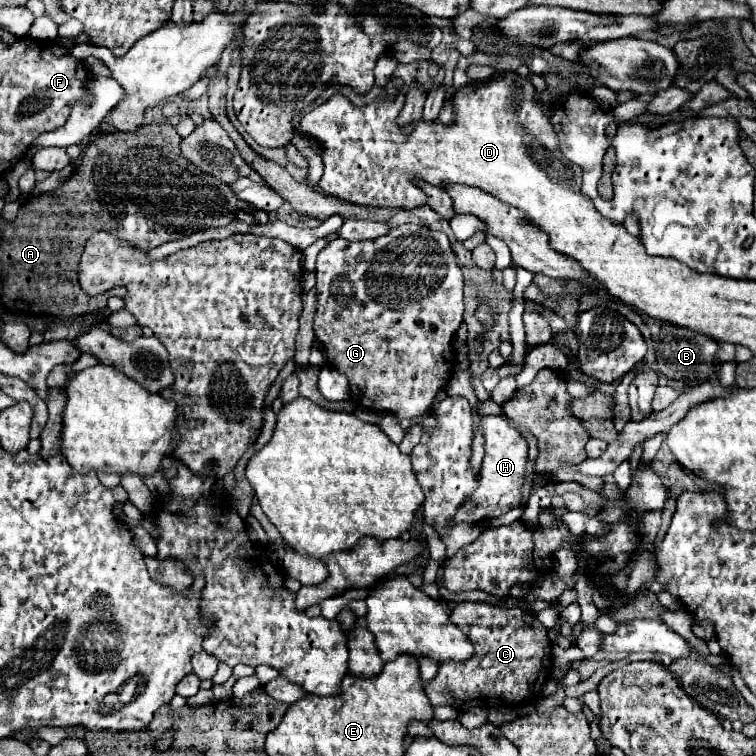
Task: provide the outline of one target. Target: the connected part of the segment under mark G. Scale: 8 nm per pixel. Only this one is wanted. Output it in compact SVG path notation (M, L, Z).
M402 224L390 230L390 234L380 236L376 240L366 240L366 242L348 242L348 240L332 240L326 244L326 248L318 254L316 260L316 314L314 314L314 334L316 340L324 346L326 360L332 368L338 372L346 374L348 384L350 384L350 400L356 406L362 406L366 410L376 410L376 412L394 412L394 418L398 424L402 420L416 420L432 410L432 404L438 396L438 392L444 392L448 388L450 376L452 376L452 360L454 360L454 348L452 340L462 324L462 314L464 314L464 300L462 300L462 270L456 262L454 252L450 250L450 240L444 232L434 232L428 226L422 224Z

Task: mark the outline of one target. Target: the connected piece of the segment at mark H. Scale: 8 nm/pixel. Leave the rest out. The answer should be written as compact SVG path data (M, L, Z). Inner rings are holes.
M482 416L480 422L484 426L484 438L486 438L484 442L486 456L480 468L482 480L476 494L468 502L464 502L464 506L460 506L460 510L456 512L456 518L452 520L454 524L460 522L480 524L484 520L498 518L512 508L520 508L526 502L522 496L522 484L526 482L526 460L528 460L526 438L500 416Z

